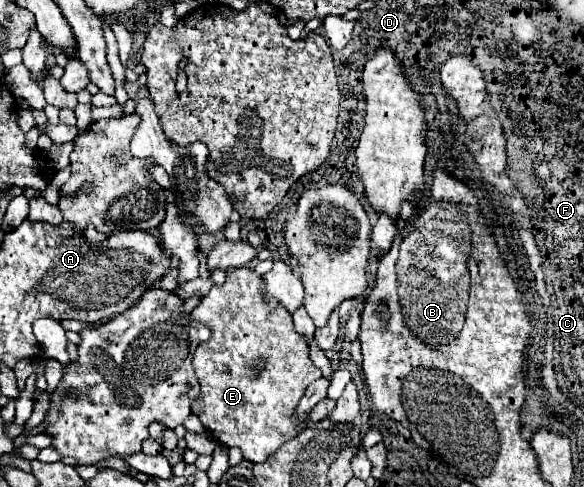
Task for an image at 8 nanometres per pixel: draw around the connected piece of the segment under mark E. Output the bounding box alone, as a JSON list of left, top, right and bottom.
[191,267,321,463]

